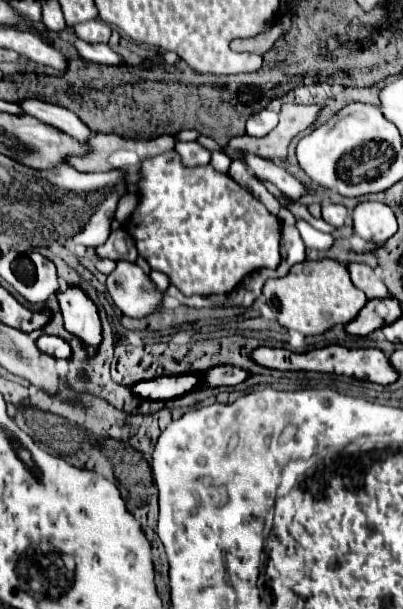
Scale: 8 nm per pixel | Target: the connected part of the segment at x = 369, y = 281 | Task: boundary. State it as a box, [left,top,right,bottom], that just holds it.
[347,264,387,298]

